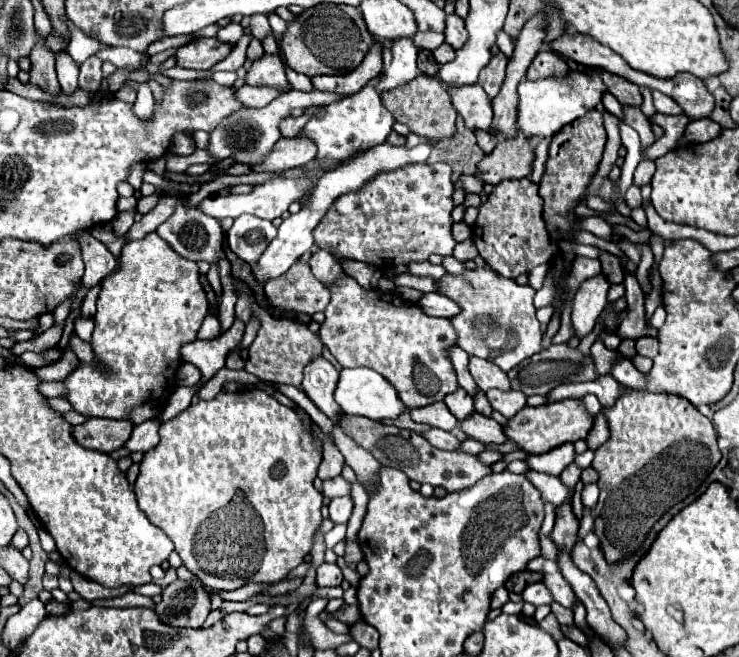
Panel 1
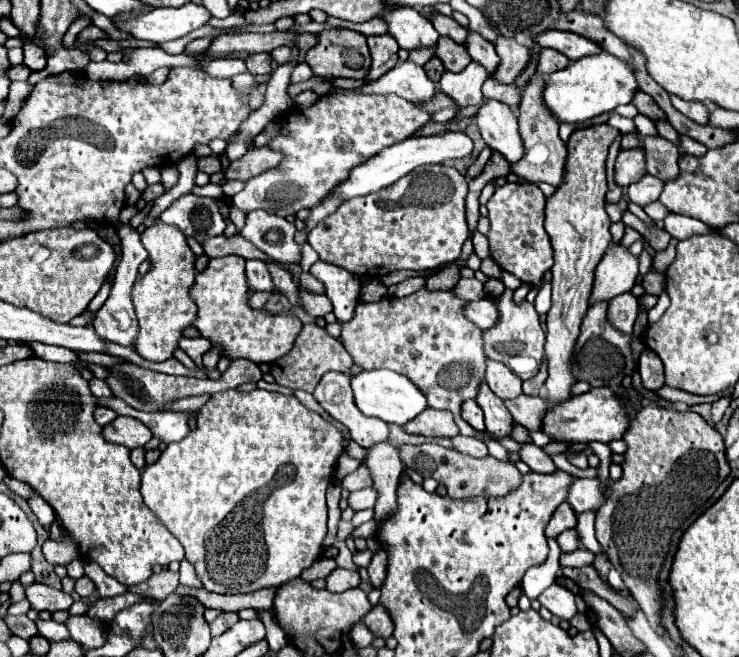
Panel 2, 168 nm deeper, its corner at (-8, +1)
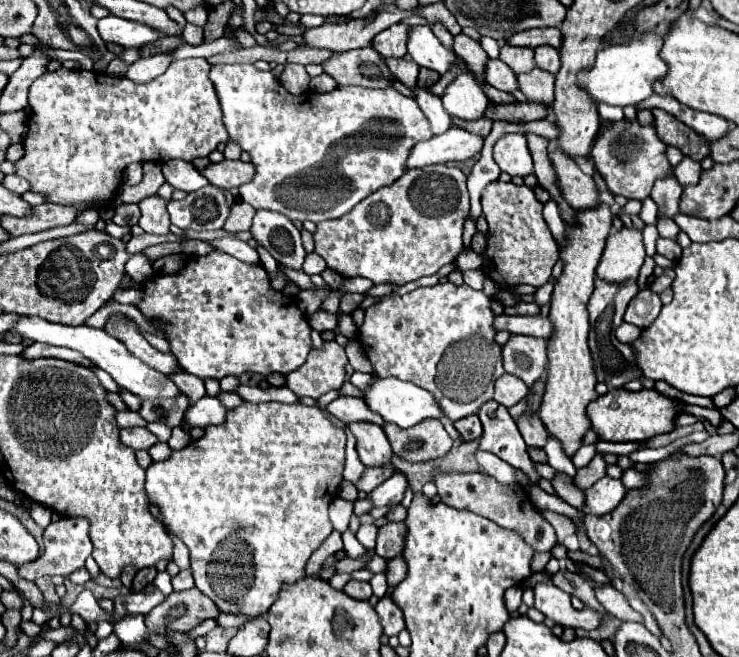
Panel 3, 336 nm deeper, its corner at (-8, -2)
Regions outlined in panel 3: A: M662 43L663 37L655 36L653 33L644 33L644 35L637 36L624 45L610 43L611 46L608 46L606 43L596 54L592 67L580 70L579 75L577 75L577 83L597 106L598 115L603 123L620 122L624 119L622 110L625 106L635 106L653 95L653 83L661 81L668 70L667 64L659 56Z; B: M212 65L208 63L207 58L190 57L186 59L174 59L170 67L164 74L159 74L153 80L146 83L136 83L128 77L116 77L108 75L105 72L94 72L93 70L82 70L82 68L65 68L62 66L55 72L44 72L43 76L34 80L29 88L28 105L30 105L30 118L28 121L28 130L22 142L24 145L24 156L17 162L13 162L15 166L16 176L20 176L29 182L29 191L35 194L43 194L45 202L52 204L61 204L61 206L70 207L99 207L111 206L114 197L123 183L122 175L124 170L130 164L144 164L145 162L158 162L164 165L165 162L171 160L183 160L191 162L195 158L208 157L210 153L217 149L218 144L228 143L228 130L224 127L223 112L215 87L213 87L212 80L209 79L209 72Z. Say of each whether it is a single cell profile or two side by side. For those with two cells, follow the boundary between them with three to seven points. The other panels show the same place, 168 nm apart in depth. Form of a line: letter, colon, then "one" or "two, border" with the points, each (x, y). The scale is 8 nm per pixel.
A: two, border (597, 107), (601, 103), (605, 103), (622, 108)
B: one

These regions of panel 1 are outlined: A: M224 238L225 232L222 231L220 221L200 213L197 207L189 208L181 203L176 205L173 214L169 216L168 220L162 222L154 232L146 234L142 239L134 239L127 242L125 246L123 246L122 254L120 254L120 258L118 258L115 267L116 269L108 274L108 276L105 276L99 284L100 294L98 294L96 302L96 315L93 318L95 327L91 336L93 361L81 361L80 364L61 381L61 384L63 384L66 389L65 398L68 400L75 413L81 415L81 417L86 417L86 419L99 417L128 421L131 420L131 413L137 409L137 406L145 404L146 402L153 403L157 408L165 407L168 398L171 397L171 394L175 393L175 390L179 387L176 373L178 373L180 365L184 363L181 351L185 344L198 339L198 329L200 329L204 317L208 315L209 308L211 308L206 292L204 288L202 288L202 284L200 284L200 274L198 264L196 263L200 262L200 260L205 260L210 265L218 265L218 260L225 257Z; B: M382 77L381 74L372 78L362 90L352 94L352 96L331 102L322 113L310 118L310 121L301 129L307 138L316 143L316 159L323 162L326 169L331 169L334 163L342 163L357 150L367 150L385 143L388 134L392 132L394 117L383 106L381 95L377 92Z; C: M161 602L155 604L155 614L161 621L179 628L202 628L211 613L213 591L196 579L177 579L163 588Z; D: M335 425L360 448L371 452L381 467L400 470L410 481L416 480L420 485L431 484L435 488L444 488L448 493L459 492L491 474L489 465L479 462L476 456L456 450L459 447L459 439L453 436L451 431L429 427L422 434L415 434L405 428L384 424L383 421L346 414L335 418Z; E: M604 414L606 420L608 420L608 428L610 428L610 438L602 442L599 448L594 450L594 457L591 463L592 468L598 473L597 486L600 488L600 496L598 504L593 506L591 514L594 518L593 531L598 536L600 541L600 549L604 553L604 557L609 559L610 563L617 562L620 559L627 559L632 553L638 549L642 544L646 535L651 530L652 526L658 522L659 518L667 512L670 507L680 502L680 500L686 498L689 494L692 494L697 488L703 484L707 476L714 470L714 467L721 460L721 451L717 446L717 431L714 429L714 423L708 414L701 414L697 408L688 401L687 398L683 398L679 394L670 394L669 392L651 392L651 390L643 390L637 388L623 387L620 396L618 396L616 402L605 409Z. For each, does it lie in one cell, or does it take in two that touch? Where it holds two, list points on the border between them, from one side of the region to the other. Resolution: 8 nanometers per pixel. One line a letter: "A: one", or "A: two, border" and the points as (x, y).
A: two, border (155, 230), (181, 257), (196, 262)
B: one
C: one
D: two, border (420, 435), (436, 447), (455, 450)
E: one

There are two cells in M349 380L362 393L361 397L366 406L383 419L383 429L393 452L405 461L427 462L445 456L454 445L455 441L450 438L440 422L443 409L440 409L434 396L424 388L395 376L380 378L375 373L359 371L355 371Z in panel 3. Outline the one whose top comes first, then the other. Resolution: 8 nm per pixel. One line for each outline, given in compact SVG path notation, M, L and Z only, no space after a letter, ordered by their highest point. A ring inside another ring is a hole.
M355 371L349 380L362 393L361 397L366 406L375 415L381 417L386 424L396 424L396 427L407 429L423 423L423 420L443 418L443 409L440 409L434 396L413 382L400 380L395 376L380 378L375 373L368 374L359 371Z
M427 419L407 429L384 423L383 429L394 453L410 463L421 463L445 456L455 443L440 421Z

